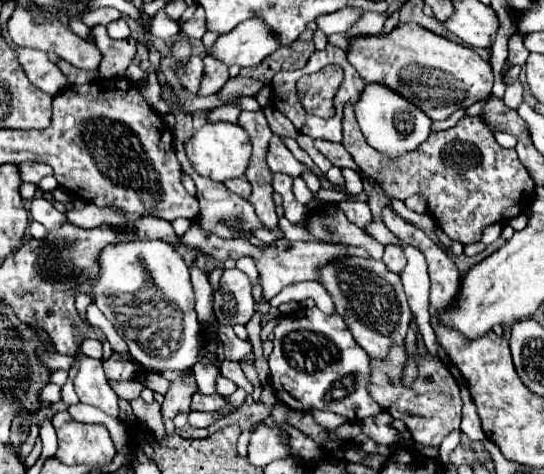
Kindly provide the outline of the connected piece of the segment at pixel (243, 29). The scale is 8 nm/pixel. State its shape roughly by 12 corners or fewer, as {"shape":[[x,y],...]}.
{"shape":[[262,21],[220,35],[206,55],[254,67],[280,47]]}

